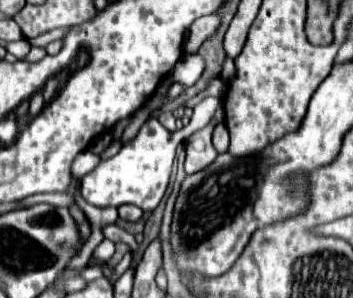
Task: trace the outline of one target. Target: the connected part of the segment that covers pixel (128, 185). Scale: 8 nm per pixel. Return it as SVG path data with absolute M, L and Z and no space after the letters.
M205 98L201 104L197 104L193 108L191 122L185 128L175 132L167 130L157 118L149 118L141 126L139 134L129 144L125 144L113 158L101 160L95 166L95 170L91 170L91 174L83 176L83 180L81 180L83 200L93 204L93 206L99 206L99 208L105 208L105 206L115 206L117 208L121 204L135 204L143 212L155 210L157 204L161 202L161 198L165 196L167 186L169 186L171 166L173 166L173 160L175 160L176 148L184 141L182 135L183 138L187 138L193 132L205 128L211 122L217 108L219 108L219 98Z

